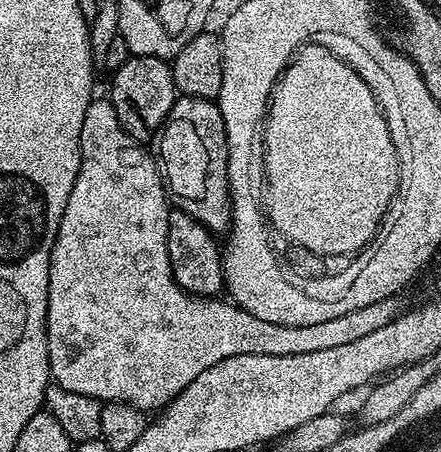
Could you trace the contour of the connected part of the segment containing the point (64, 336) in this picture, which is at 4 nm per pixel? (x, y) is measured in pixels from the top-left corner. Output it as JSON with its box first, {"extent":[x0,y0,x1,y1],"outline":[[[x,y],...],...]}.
{"extent":[47,97,409,412],"outline":[[[92,97],[89,108],[85,108],[85,120],[81,120],[81,136],[79,137],[79,171],[73,184],[73,192],[69,192],[69,200],[65,204],[65,212],[61,216],[59,231],[55,237],[55,247],[51,253],[49,264],[49,300],[47,301],[47,355],[51,369],[51,382],[65,388],[69,392],[81,392],[81,396],[98,398],[100,403],[128,402],[130,406],[144,412],[158,412],[171,402],[180,392],[205,368],[213,368],[221,360],[238,354],[268,354],[269,356],[289,356],[305,352],[321,352],[325,348],[338,348],[341,344],[353,344],[353,340],[361,340],[361,336],[369,336],[377,332],[377,328],[385,328],[400,315],[407,312],[409,303],[403,299],[402,293],[385,296],[385,300],[377,300],[377,304],[365,304],[365,308],[357,308],[353,312],[345,312],[345,316],[333,316],[333,320],[321,320],[321,324],[305,324],[304,326],[281,326],[267,320],[261,320],[241,307],[224,300],[222,297],[198,298],[196,294],[187,294],[173,280],[173,272],[169,264],[169,248],[167,233],[169,232],[169,191],[163,181],[163,175],[154,157],[146,154],[144,147],[130,138],[117,120],[117,112],[113,108],[110,97]]]}

